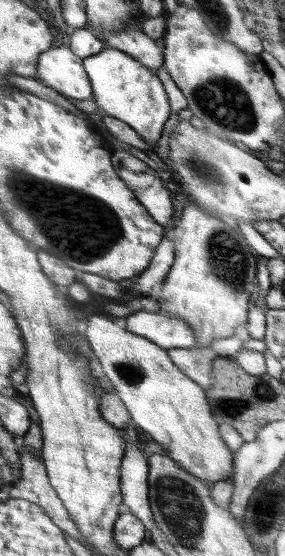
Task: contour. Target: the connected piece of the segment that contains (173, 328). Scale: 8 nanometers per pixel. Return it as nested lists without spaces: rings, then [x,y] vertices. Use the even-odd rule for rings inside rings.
[[[133,312],[127,316],[126,328],[165,350],[197,347],[192,328],[181,317],[174,317],[165,312]]]

